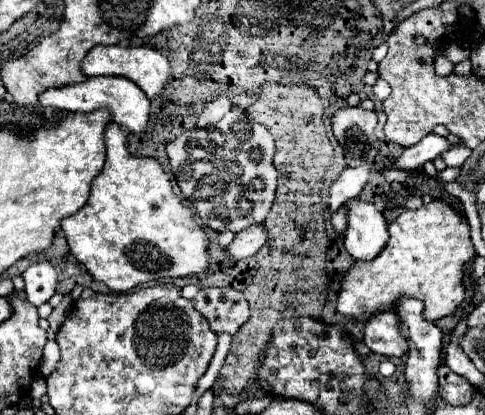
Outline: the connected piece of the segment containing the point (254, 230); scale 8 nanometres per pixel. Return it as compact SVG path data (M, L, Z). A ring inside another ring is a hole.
M261 224L251 226L251 228L239 232L239 234L233 238L233 242L225 248L225 254L227 254L227 258L235 264L235 262L239 262L239 260L243 260L243 258L253 256L253 254L265 244L265 240L267 240L265 228L263 228Z

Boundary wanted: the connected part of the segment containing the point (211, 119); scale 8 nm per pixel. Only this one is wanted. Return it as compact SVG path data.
M220 96L213 100L200 114L197 122L199 128L206 128L217 123L231 110L232 104L227 96Z

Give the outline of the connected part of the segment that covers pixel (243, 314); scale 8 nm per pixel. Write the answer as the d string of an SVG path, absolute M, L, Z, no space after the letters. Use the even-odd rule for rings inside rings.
M201 288L193 302L217 334L235 334L249 318L249 302L235 288Z

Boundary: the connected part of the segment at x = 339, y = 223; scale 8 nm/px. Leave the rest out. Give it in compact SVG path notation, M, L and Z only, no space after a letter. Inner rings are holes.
M345 203L340 206L339 210L337 211L337 213L335 213L335 216L333 216L332 218L333 230L337 232L337 236L341 236L341 234L343 234L343 232L345 231L347 223L347 210L347 203Z

